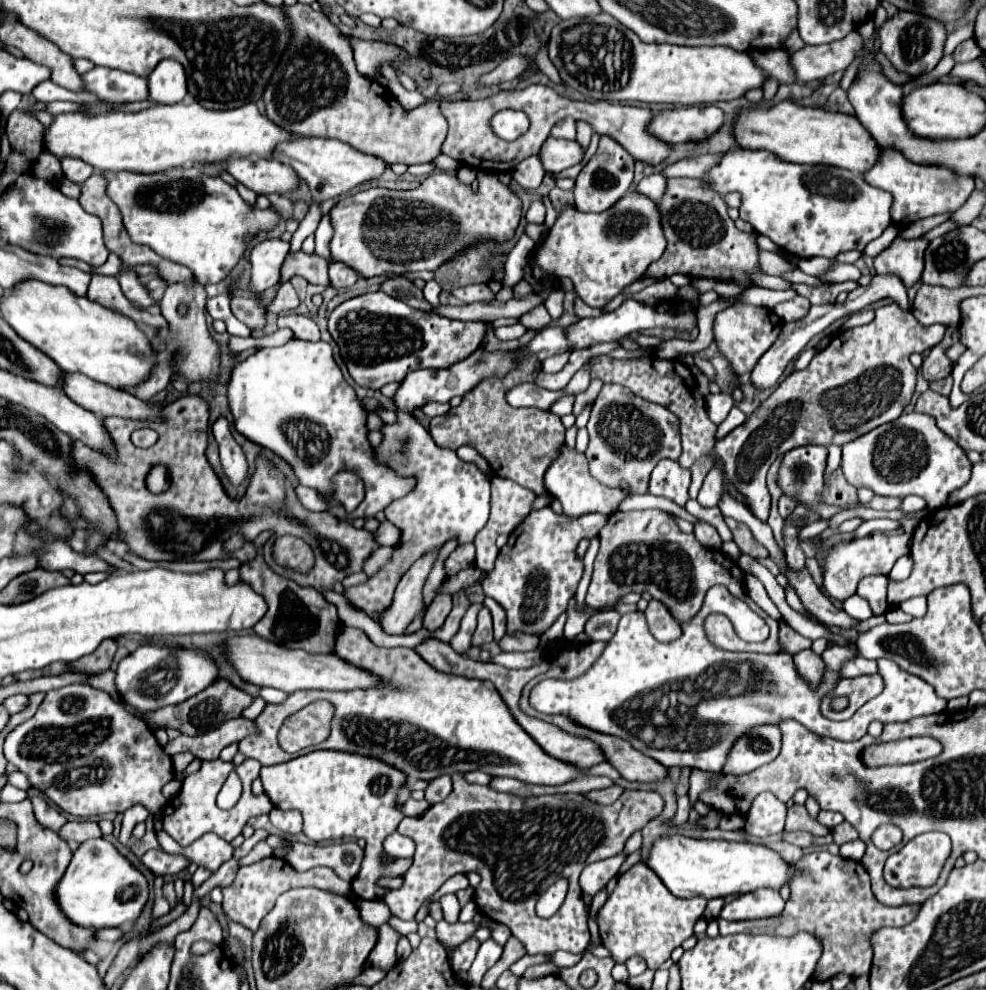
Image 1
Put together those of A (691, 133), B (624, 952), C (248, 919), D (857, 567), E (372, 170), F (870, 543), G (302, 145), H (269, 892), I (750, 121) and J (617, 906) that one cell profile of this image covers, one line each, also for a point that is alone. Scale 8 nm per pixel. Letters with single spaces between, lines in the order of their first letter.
A
B J
C H
D F
E G
I

